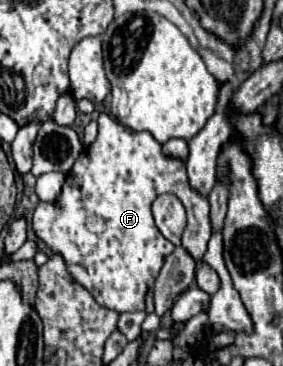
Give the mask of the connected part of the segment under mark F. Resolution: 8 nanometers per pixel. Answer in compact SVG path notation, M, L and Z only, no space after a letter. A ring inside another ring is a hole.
M100 113L96 123L98 123L98 137L94 145L90 145L86 151L80 153L78 161L66 175L66 183L62 187L60 199L56 203L42 203L42 201L38 203L32 225L34 225L36 235L52 249L52 253L60 253L66 259L66 265L74 281L90 289L90 293L100 305L114 309L118 313L144 311L146 291L152 287L154 279L158 277L164 257L176 249L174 243L170 243L154 225L154 217L150 211L152 201L162 193L174 193L182 201L182 205L186 207L186 215L188 215L188 225L186 225L186 231L182 233L182 247L190 251L190 257L194 257L196 261L202 261L208 239L212 235L212 227L208 219L210 205L206 197L190 189L188 177L186 177L186 165L180 159L166 157L162 153L162 145L150 133L146 131L134 133L126 129L122 123L118 123L112 115L106 115L106 113ZM92 215L98 215L104 219L106 223L104 231L96 233L88 229L88 219Z

